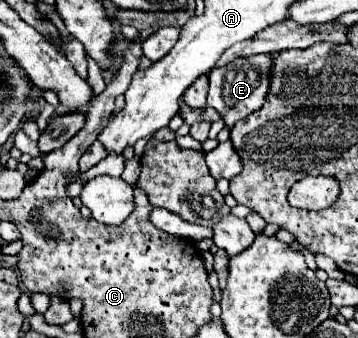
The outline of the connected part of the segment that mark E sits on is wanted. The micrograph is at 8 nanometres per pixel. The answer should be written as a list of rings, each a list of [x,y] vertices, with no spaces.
[[[254,55],[254,57],[234,59],[226,67],[210,71],[210,75],[208,75],[208,79],[210,79],[208,105],[220,113],[220,117],[228,129],[232,129],[236,121],[248,117],[258,107],[262,107],[262,99],[266,97],[268,75],[270,75],[270,55]]]

